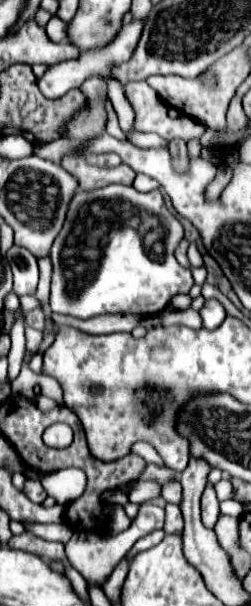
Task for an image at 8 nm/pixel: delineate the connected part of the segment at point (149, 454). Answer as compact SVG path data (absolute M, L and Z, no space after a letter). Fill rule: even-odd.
M137 442L137 444L133 444L133 446L131 446L131 452L143 456L145 462L155 462L155 464L161 464L161 466L163 466L161 458L159 458L159 456L155 454L155 450L153 450L149 444L145 444L145 442Z

